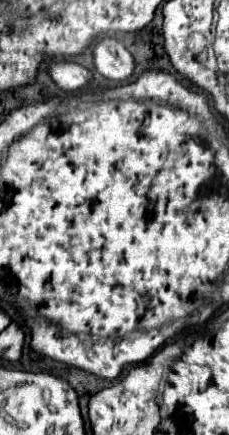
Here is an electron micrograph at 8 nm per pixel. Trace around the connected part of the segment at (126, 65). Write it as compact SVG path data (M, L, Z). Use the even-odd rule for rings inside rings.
M103 38L93 48L93 60L99 74L103 74L107 80L125 82L133 74L133 56L117 38Z

